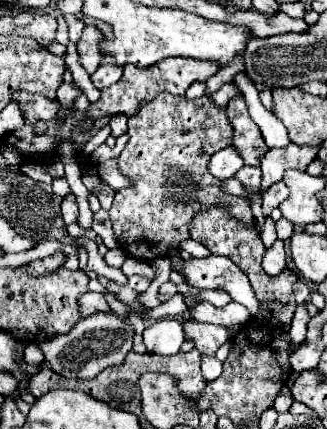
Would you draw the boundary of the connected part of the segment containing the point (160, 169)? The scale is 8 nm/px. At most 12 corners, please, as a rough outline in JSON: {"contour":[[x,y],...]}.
{"contour":[[160,93],[130,117],[110,219],[152,263],[222,207],[250,203],[208,171],[234,137],[212,97]]}

